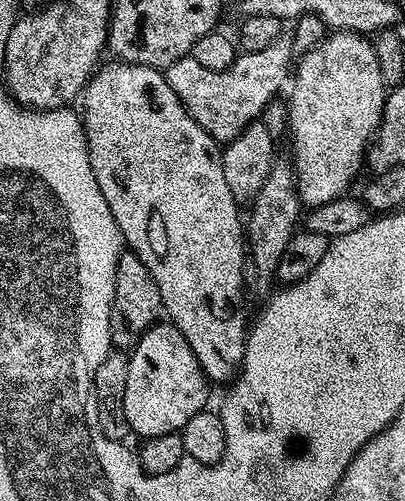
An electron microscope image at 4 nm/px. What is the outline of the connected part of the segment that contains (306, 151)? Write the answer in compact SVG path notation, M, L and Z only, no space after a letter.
M328 32L320 45L302 54L298 61L290 82L289 138L291 137L291 149L295 152L295 186L300 202L304 206L314 207L344 196L349 190L347 188L354 183L359 168L365 165L369 146L379 132L379 121L383 117L383 103L387 99L388 90L381 79L381 67L377 67L375 46L361 33Z

